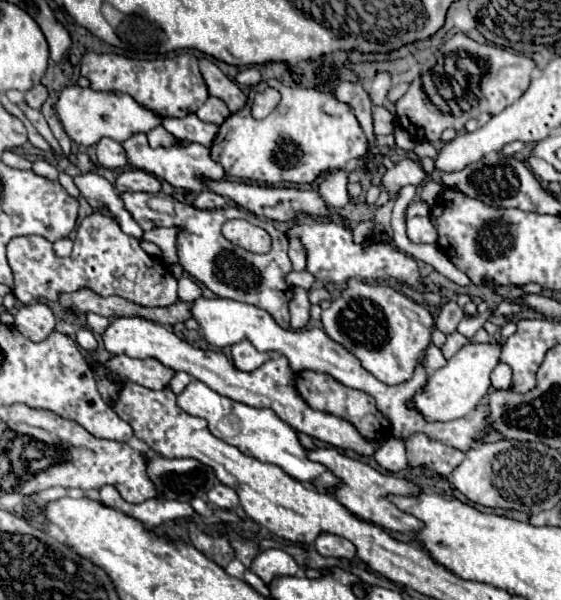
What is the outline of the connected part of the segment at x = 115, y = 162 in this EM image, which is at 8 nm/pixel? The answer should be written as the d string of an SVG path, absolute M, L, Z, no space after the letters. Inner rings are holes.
M103 137L103 139L97 141L95 147L97 147L97 163L99 163L101 167L117 169L117 167L125 167L125 165L127 165L125 151L123 151L121 143Z

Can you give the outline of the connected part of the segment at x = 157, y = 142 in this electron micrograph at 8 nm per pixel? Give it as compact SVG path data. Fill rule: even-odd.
M163 125L155 127L153 131L149 131L147 137L149 137L149 145L151 147L161 147L161 145L191 145L189 141L177 141L177 137L173 137Z

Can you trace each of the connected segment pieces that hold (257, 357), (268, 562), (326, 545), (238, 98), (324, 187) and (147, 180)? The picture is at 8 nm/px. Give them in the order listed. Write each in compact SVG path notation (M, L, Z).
M241 341L241 343L233 345L231 355L233 355L233 365L239 371L253 371L253 369L261 367L267 359L273 357L273 353L257 351L249 341Z
M267 549L251 561L251 571L257 573L265 583L277 575L303 575L295 559L281 549Z
M321 533L315 539L315 549L323 555L323 557L343 557L343 559L351 559L355 555L355 545L339 535L333 533Z
M205 57L199 59L199 69L209 87L209 95L223 99L227 103L227 107L231 109L231 113L237 113L239 109L243 109L247 95L213 61L209 61Z
M335 169L319 183L317 193L325 199L325 203L329 207L341 209L341 207L345 207L349 203L349 197L347 197L347 177L349 177L347 169Z
M125 169L115 183L119 193L125 191L145 191L145 193L159 193L161 191L161 181L153 177L151 173L139 171L139 169Z

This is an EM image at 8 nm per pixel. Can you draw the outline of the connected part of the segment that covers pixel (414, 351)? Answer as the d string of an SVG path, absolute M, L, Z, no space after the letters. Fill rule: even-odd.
M349 279L347 287L333 299L331 307L321 313L321 323L325 333L357 355L369 373L387 385L399 385L409 381L417 361L423 359L425 347L431 343L435 321L423 305L389 285L367 285Z

